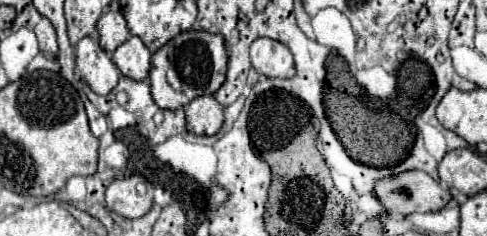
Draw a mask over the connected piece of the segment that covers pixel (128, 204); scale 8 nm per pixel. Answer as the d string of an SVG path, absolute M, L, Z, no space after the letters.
M142 176L118 178L106 188L106 204L124 218L142 218L152 206L154 186Z

